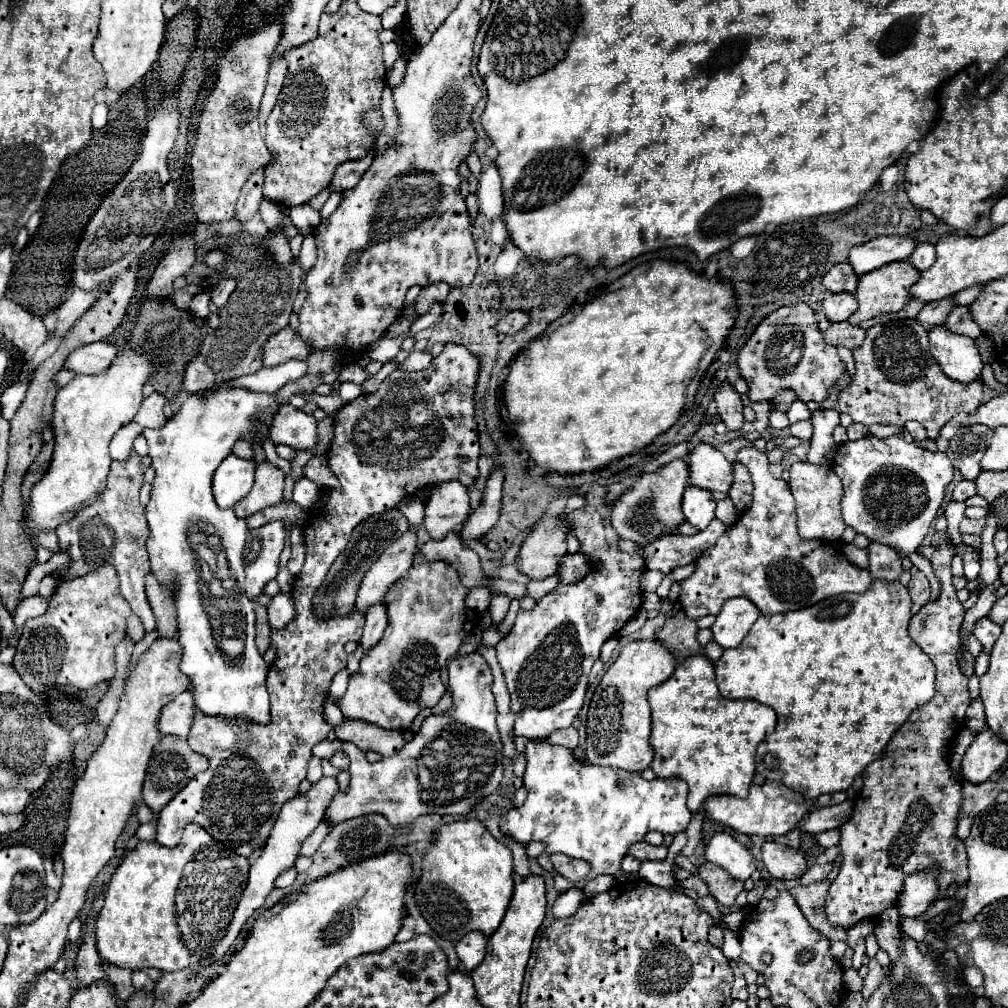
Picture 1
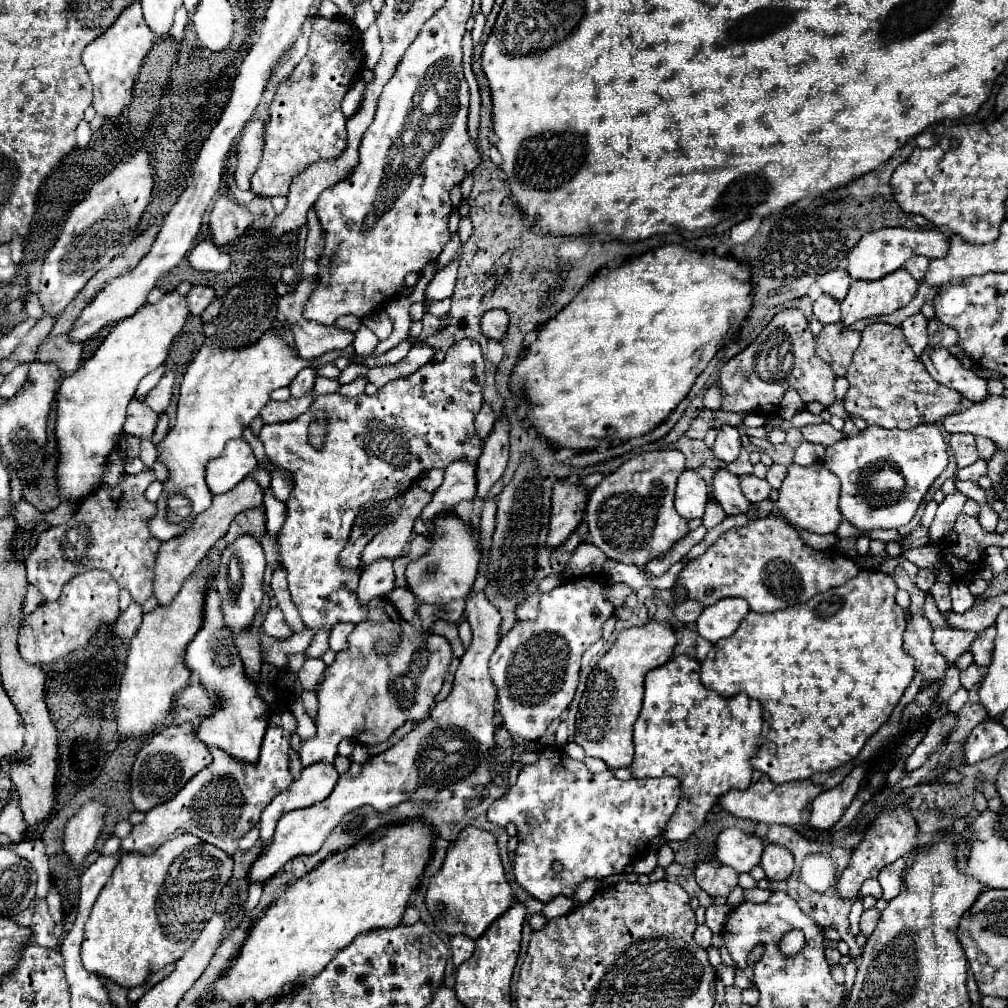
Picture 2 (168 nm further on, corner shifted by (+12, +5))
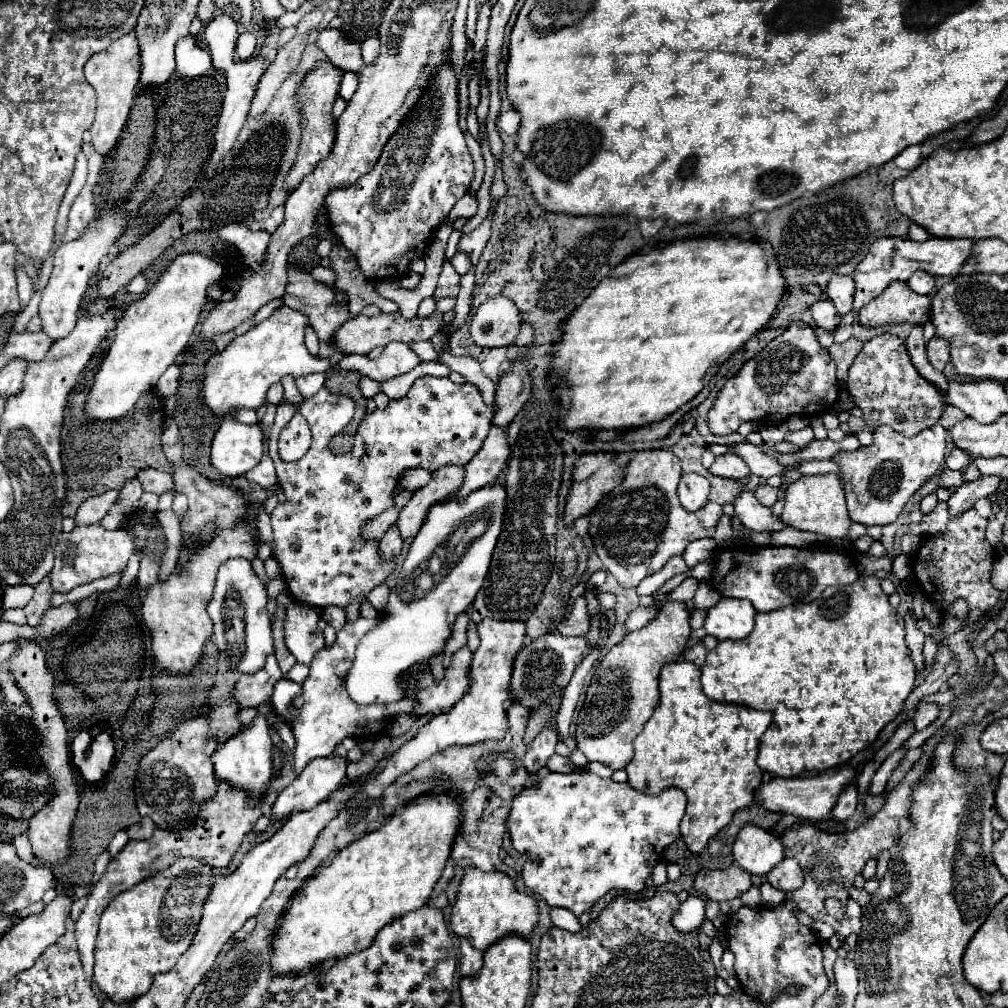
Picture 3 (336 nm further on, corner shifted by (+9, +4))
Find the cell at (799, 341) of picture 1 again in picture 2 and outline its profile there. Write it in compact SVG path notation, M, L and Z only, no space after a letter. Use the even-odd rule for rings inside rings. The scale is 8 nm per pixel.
M799 309L779 311L751 345L747 345L741 353L731 357L723 365L719 383L723 391L721 409L735 413L775 413L787 387L795 387L803 403L819 401L827 407L835 401L835 373L815 353L815 337L807 325L805 315Z

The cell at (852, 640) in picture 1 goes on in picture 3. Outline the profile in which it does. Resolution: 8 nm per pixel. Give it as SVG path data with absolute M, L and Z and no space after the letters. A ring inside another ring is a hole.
M862 576L850 586L830 586L830 588L826 588L822 592L822 596L818 600L810 602L810 604L796 604L796 606L786 606L786 608L774 610L774 612L756 614L756 626L744 640L724 640L714 650L708 652L706 662L702 666L702 688L704 688L704 694L710 700L716 700L716 702L722 702L722 704L750 706L754 710L770 710L774 714L772 726L760 738L760 746L758 746L758 766L764 772L770 772L770 774L776 774L776 776L782 776L782 778L792 778L792 776L798 776L806 770L822 772L822 770L828 770L832 766L850 762L858 752L866 750L880 736L880 732L884 730L884 726L888 722L892 722L902 712L908 694L916 686L914 684L916 682L916 668L914 668L914 662L910 658L904 636L906 636L904 618L896 612L896 608L890 606L888 596L880 588L880 580L876 576Z

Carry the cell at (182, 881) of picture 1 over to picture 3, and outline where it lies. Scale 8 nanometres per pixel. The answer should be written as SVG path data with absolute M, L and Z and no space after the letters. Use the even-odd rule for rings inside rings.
M184 858L166 868L164 872L136 884L134 888L118 894L108 908L104 910L100 918L100 930L96 938L96 962L94 962L94 982L98 988L116 1004L124 1004L130 1000L136 1000L138 996L146 994L150 990L152 978L160 972L166 972L174 968L178 958L188 950L194 932L198 930L198 922L202 916L202 902L206 900L210 892L210 880L212 880L212 868L208 864L202 864L194 858Z

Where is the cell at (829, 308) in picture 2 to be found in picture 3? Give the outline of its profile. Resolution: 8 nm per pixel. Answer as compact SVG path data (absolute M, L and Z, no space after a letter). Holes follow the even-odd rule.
M820 300L820 302L812 304L810 312L812 312L814 324L826 332L832 332L840 324L840 316L830 300Z

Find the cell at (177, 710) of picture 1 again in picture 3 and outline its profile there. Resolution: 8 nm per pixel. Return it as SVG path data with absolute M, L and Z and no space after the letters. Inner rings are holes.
M270 654L264 668L258 670L256 674L244 674L240 682L234 688L234 694L240 702L242 708L252 708L260 706L266 700L270 700L274 684L282 678L282 670L278 668L276 656Z

